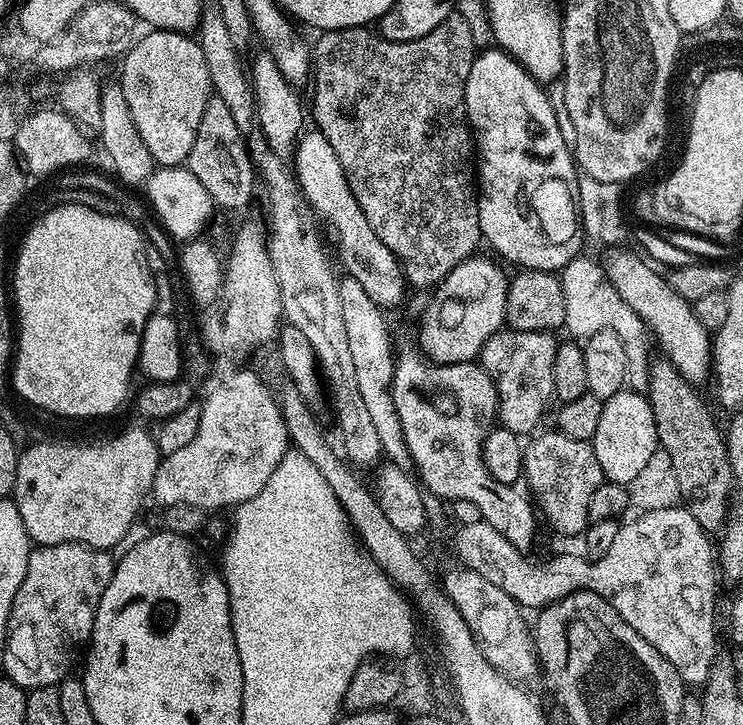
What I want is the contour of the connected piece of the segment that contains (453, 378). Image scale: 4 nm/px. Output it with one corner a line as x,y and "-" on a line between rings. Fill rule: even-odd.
415,343
404,344
401,348
399,345
395,357
396,369
392,379
394,410
398,410
402,434
406,434
406,450
410,450
412,468
419,483
429,493
432,491
434,495
441,496
445,502
453,500
474,502
474,506
482,510
482,521
494,526
495,530
500,531
506,541
520,552
531,553
532,543
536,540
536,520
538,521
538,512
533,501
523,491
520,493
519,487
490,478
490,470
486,470
482,462
482,446
486,442
488,431
498,420
496,387
488,377
487,370
476,362
434,364
421,353

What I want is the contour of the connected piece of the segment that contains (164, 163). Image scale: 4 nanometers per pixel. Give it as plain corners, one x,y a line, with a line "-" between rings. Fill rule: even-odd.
148,30
145,33
144,37
141,35
124,53
122,57
124,65
120,68
118,82
122,86
122,94
126,94
126,102
130,106
134,126
138,126
138,134
142,134
142,142
146,142
146,150
150,150
153,161
161,169
171,170
181,167
187,161
190,150
194,146
194,138
198,138
202,110
206,110
209,100
214,95
210,70
206,66
206,54
202,54
199,39
183,32

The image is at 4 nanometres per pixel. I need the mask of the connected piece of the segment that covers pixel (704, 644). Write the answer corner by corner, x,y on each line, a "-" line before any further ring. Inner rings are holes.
684,506
652,510
638,520
623,523
614,545
602,558
591,562
587,591
598,593
614,606
620,617
634,627
678,670
685,685
702,686
718,658
716,636
716,554
711,537

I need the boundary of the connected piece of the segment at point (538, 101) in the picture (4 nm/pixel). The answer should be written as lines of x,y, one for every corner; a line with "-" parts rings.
489,46
470,66
464,105
478,157
483,243
521,269
559,273
581,255
582,225
576,194
578,165
558,130
551,95
514,57

